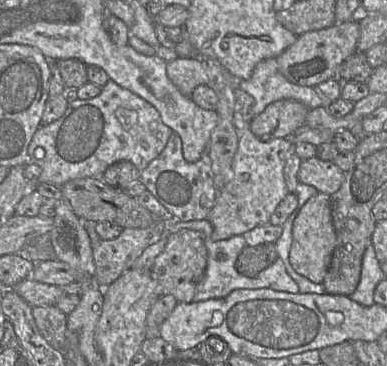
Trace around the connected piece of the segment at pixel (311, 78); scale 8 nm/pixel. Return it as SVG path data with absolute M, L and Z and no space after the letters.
M355 19L303 33L276 58L279 71L291 83L316 87L331 78L337 78L340 65L357 51L359 37L360 27Z

